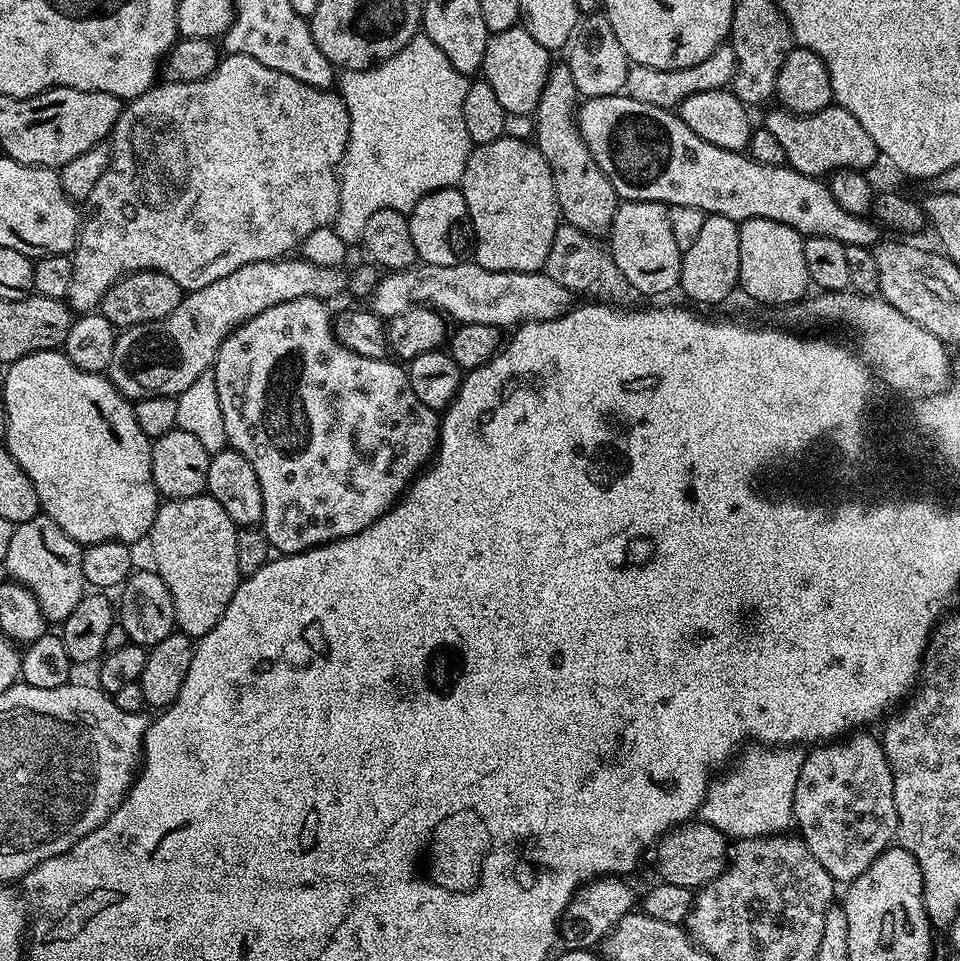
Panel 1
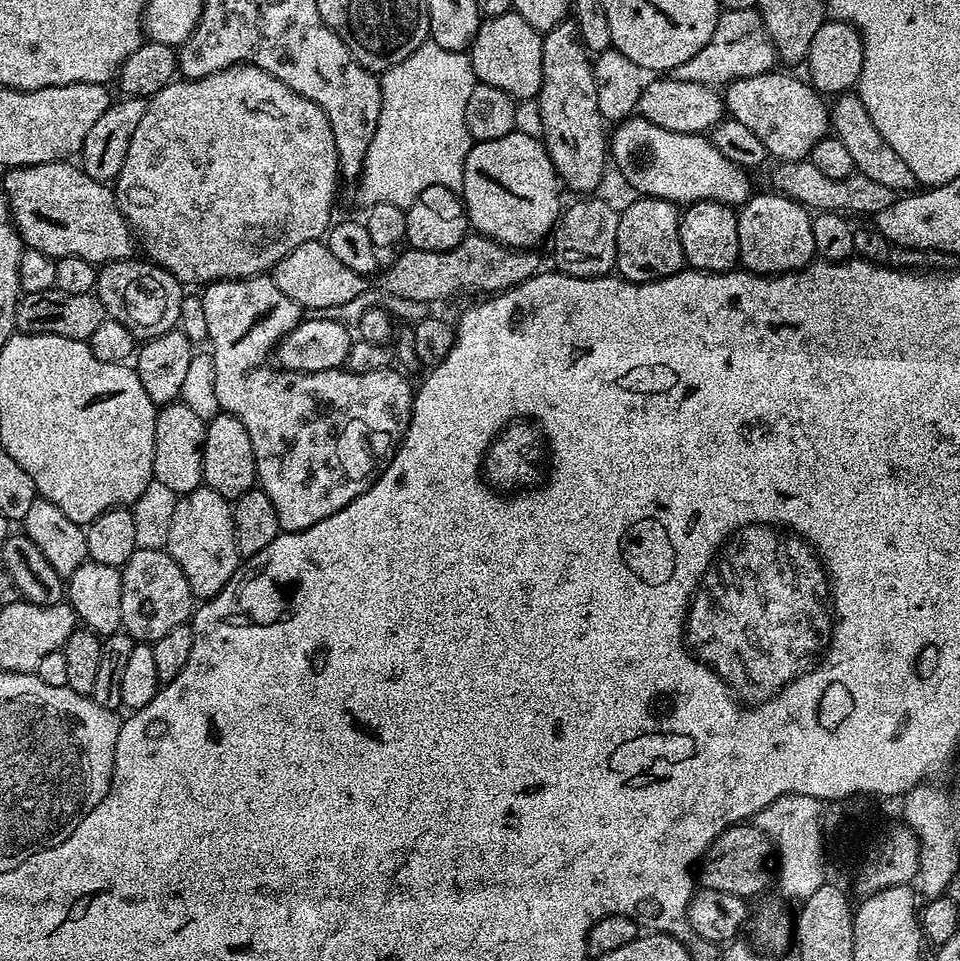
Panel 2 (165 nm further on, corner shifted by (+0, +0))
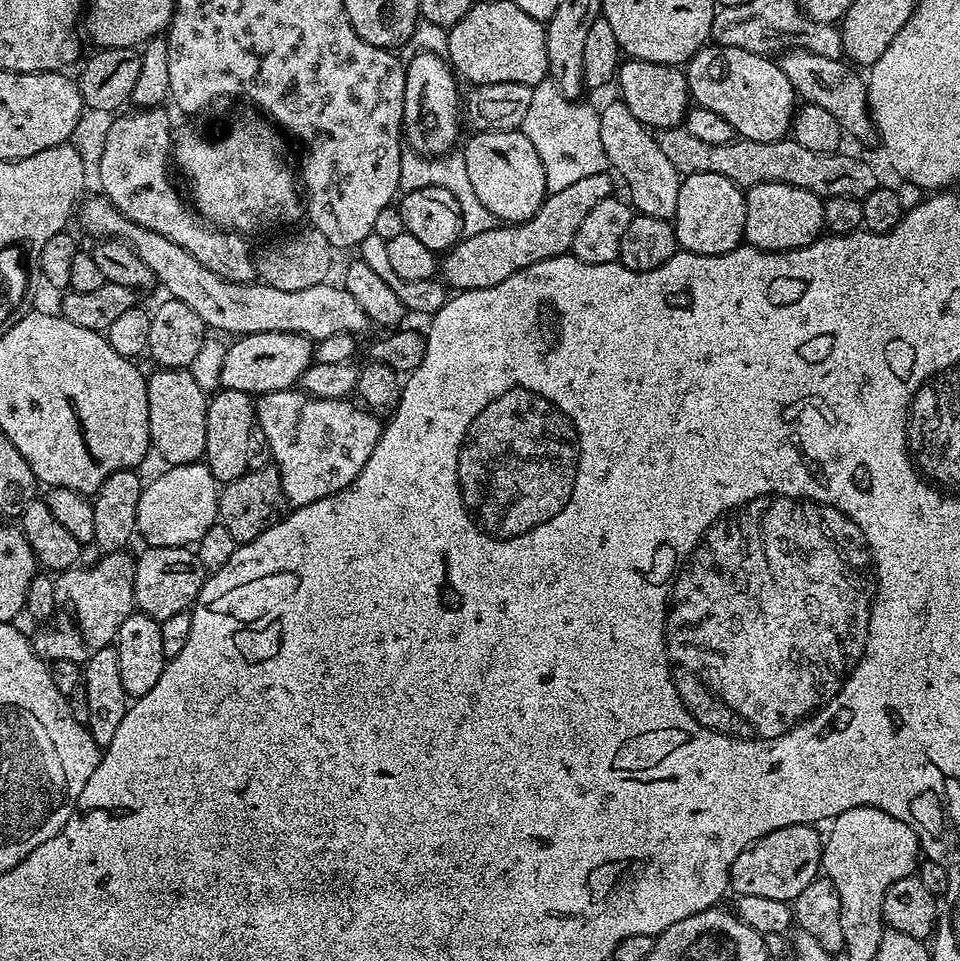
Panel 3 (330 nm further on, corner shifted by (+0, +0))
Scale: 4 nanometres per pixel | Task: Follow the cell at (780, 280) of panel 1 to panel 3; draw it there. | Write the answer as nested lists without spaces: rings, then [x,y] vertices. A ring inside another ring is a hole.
[[[762,182],[747,189],[746,226],[744,240],[751,247],[761,248],[763,252],[785,252],[802,246],[810,246],[819,240],[825,231],[824,200],[802,186],[790,186],[782,182]]]

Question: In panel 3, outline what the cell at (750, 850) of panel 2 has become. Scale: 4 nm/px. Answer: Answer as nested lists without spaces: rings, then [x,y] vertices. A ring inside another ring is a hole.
[[[795,824],[794,826],[782,826],[782,830],[774,830],[762,838],[755,840],[746,850],[742,850],[732,863],[732,869],[728,871],[728,883],[731,891],[736,896],[749,896],[754,894],[758,898],[778,898],[789,902],[798,898],[810,882],[814,882],[821,875],[821,843],[822,836],[817,829],[810,824]]]

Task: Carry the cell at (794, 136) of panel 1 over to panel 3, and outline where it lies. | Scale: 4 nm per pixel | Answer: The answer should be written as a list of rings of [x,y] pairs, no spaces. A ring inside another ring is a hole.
[[[712,42],[693,54],[686,65],[686,75],[689,97],[699,107],[722,114],[737,137],[754,142],[774,142],[789,135],[798,97],[790,86],[790,78],[782,74],[779,63],[772,56],[723,48]]]

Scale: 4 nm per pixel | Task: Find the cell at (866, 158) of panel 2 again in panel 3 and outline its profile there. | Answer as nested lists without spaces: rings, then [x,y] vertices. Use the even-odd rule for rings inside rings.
[[[797,48],[785,51],[779,57],[778,63],[782,74],[786,74],[786,78],[790,78],[790,86],[796,91],[797,97],[803,103],[822,106],[822,110],[834,114],[834,118],[838,118],[841,133],[848,135],[849,132],[856,140],[868,140],[871,136],[873,139],[874,125],[868,106],[868,86],[865,77],[863,75],[859,76],[856,73],[859,71],[851,63],[845,62],[843,59],[822,58],[822,54],[810,54],[806,50],[798,50]]]

